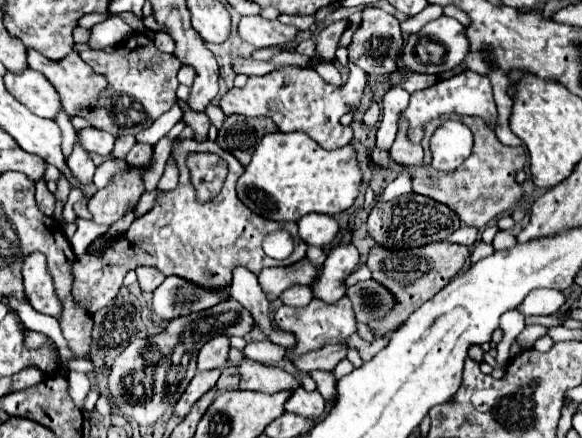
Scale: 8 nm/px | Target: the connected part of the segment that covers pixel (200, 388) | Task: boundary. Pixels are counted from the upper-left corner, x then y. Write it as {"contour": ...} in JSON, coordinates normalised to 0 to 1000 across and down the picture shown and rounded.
{"contour":[[[378,845],[340,849],[340,854],[330,863],[330,872],[323,877],[320,895],[316,895],[316,900],[309,904],[309,913],[302,918],[302,927],[299,927],[299,950],[306,950],[306,954],[323,950],[330,922],[333,922],[347,900],[354,900],[361,886],[368,886],[371,872],[375,872],[375,863],[378,863]]]}

